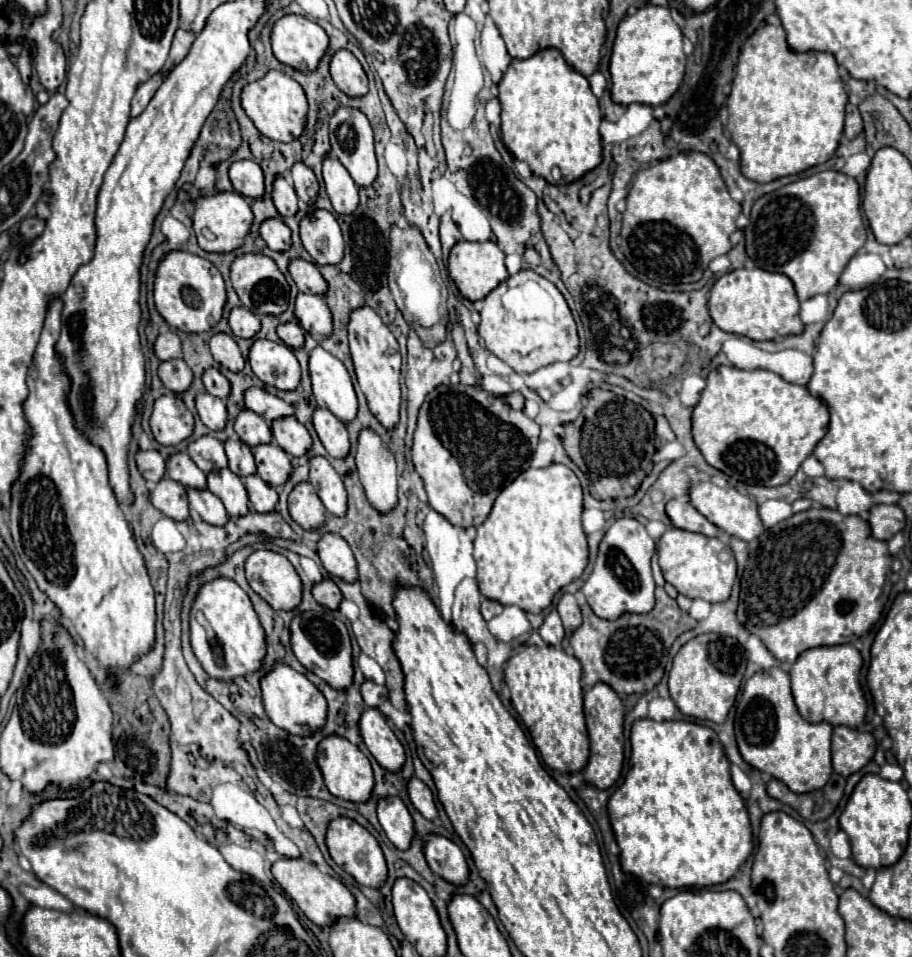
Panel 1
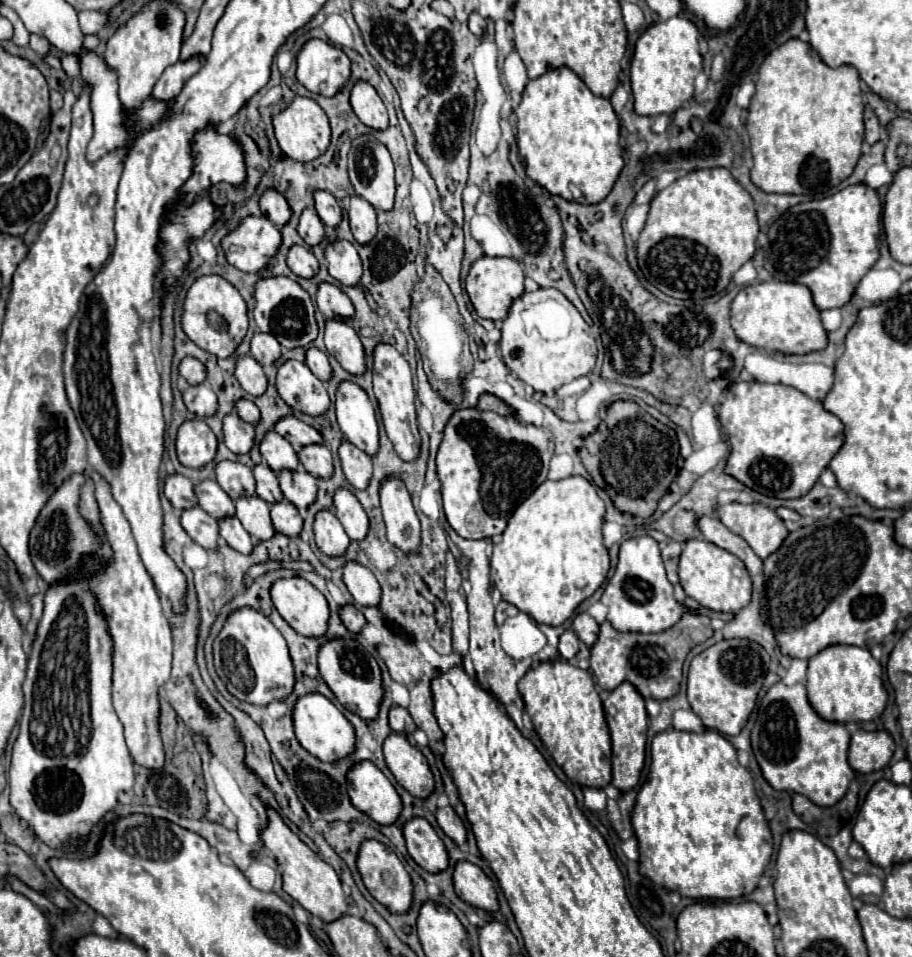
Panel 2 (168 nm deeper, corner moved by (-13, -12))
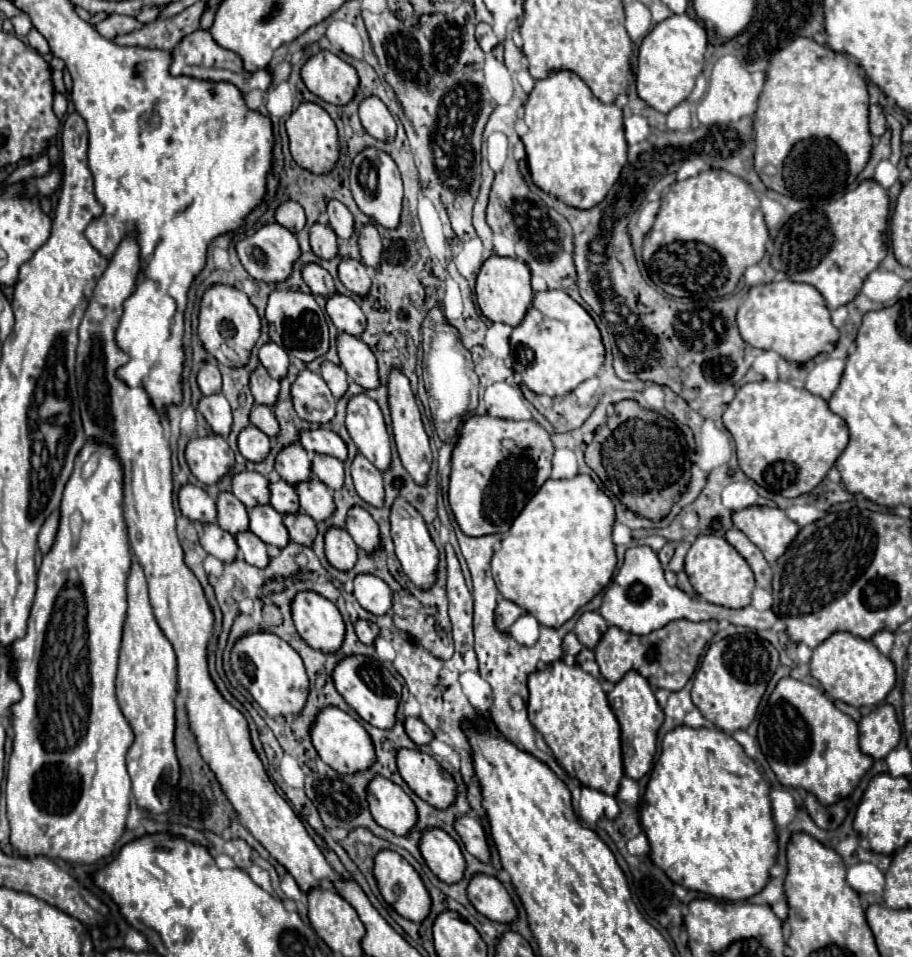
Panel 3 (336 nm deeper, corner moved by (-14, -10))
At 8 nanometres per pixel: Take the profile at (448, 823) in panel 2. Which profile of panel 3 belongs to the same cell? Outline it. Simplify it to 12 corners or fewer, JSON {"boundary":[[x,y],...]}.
{"boundary":[[465,815],[455,829],[465,849],[483,863],[491,861],[487,835],[479,821]]}

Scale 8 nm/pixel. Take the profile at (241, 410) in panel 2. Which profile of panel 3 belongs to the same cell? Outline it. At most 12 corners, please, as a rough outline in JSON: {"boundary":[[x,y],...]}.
{"boundary":[[265,405],[251,409],[251,423],[267,437],[279,435],[279,423]]}

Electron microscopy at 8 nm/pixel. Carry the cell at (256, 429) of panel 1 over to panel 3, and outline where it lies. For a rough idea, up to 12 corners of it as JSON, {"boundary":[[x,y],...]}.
{"boundary":[[289,445],[275,469],[289,485],[311,479],[311,461],[301,445]]}

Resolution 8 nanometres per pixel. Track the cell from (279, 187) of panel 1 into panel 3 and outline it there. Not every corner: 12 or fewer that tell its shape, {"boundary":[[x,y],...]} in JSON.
{"boundary":[[311,227],[311,249],[319,259],[337,255],[337,235],[331,227]]}

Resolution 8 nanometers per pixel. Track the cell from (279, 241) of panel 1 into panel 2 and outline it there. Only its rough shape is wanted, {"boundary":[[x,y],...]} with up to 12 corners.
{"boundary":[[292,245],[286,263],[298,277],[318,273],[318,261],[310,249]]}

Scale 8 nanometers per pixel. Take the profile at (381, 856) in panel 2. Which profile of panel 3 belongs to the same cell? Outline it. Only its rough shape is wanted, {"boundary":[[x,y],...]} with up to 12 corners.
{"boundary":[[395,851],[375,857],[373,875],[395,911],[421,923],[431,897]]}

